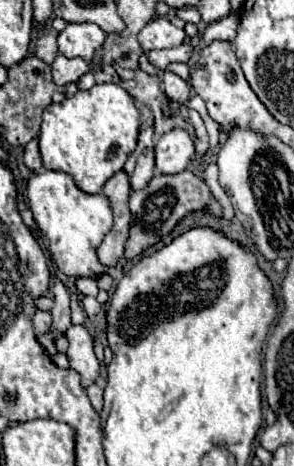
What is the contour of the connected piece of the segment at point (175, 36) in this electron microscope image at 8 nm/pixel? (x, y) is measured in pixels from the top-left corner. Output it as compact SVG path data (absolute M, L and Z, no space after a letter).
M155 17L151 19L139 33L139 45L143 51L151 49L165 49L165 47L177 47L185 39L185 31L175 27L169 19L165 17Z

